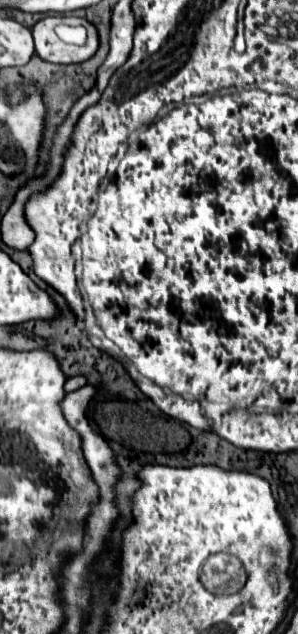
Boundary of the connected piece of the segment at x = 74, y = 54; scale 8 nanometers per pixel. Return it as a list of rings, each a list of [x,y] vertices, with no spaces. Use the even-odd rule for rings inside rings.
[[[54,16],[54,18],[44,18],[32,28],[34,44],[36,44],[36,54],[54,64],[74,64],[74,62],[84,62],[92,58],[98,50],[98,32],[94,24],[90,24],[86,18],[76,18],[76,16]],[[58,24],[82,24],[88,30],[88,42],[84,46],[70,46],[64,44],[54,28]]]

